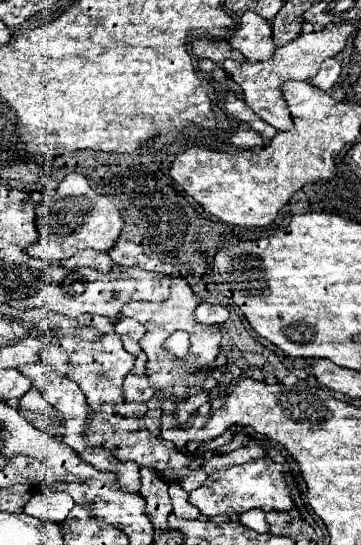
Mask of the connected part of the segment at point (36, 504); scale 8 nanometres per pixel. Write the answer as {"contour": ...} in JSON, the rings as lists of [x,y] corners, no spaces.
{"contour":[[[35,493],[25,505],[25,513],[41,521],[61,523],[73,509],[73,501],[67,493]]]}

